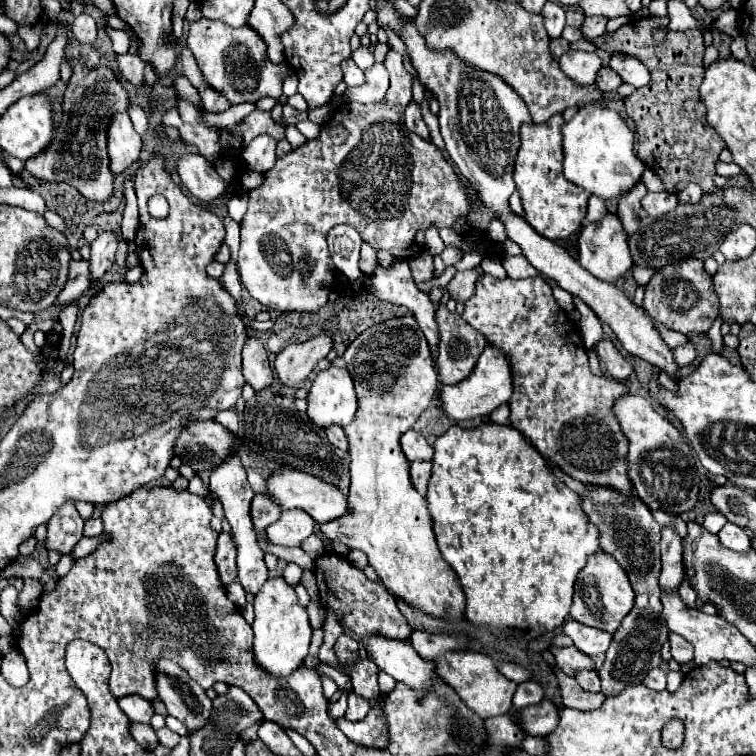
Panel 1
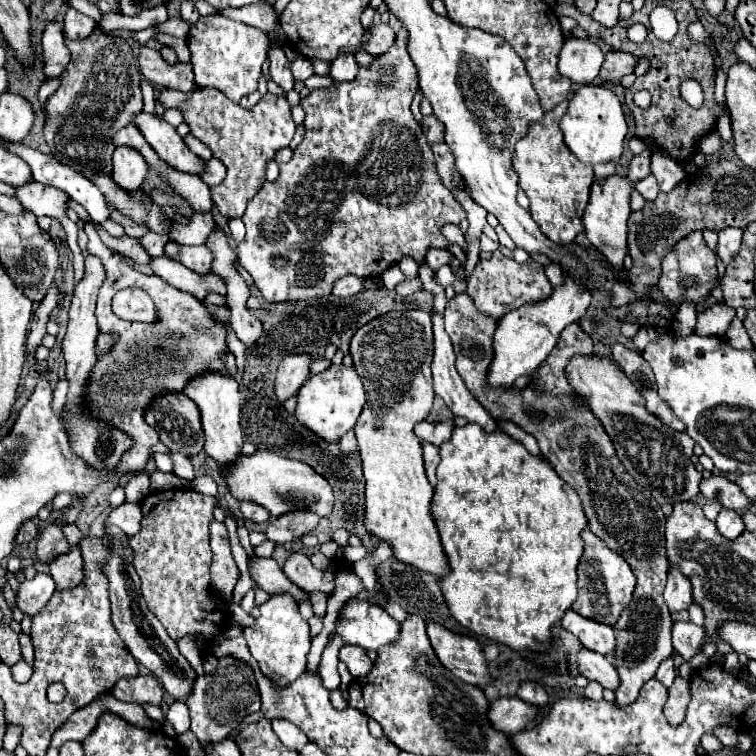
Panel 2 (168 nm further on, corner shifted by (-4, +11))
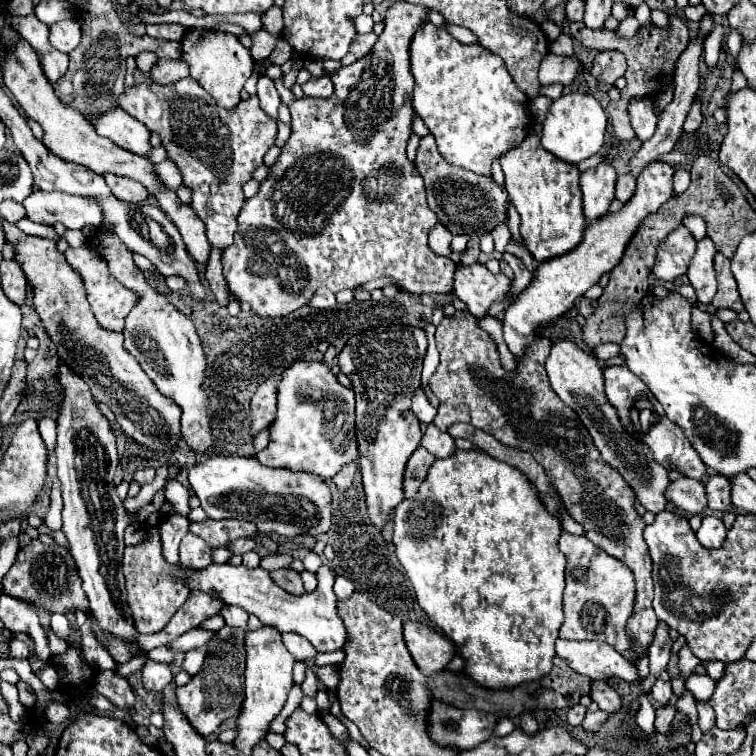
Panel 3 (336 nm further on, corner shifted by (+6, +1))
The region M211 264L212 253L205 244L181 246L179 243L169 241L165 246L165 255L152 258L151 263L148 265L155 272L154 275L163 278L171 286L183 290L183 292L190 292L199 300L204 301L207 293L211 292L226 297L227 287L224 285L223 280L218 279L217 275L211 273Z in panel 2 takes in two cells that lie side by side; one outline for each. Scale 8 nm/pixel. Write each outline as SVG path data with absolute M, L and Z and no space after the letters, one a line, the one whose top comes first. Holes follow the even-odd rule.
M169 241L165 246L165 255L175 258L176 261L200 276L211 273L212 253L205 244L181 246L179 243Z
M166 255L152 258L148 265L155 272L154 275L163 278L165 282L183 290L183 292L190 292L201 301L204 301L207 293L211 292L226 297L226 285L224 285L223 280L218 279L217 275L213 273L200 276L183 266L181 262L176 261L175 258Z

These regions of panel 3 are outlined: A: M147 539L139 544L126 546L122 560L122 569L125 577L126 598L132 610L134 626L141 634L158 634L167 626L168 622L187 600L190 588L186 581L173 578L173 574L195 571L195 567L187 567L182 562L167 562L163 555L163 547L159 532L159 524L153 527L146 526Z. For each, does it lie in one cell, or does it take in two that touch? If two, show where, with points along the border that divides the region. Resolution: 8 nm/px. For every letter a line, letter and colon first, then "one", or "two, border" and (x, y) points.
A: one

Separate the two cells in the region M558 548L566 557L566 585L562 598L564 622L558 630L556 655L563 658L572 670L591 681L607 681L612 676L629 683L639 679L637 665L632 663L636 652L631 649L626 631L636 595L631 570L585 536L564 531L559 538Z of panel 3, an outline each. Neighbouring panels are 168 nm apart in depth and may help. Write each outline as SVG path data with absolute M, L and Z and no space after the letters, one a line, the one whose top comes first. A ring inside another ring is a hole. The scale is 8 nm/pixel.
M564 531L559 538L558 548L566 557L566 585L562 598L564 622L558 630L558 637L567 640L606 642L627 660L632 661L636 657L636 652L631 649L626 631L636 595L631 570L621 560L613 558L585 536L576 536Z
M558 637L556 655L563 658L572 670L590 678L591 681L607 681L612 676L618 676L630 683L640 677L637 665L606 642Z

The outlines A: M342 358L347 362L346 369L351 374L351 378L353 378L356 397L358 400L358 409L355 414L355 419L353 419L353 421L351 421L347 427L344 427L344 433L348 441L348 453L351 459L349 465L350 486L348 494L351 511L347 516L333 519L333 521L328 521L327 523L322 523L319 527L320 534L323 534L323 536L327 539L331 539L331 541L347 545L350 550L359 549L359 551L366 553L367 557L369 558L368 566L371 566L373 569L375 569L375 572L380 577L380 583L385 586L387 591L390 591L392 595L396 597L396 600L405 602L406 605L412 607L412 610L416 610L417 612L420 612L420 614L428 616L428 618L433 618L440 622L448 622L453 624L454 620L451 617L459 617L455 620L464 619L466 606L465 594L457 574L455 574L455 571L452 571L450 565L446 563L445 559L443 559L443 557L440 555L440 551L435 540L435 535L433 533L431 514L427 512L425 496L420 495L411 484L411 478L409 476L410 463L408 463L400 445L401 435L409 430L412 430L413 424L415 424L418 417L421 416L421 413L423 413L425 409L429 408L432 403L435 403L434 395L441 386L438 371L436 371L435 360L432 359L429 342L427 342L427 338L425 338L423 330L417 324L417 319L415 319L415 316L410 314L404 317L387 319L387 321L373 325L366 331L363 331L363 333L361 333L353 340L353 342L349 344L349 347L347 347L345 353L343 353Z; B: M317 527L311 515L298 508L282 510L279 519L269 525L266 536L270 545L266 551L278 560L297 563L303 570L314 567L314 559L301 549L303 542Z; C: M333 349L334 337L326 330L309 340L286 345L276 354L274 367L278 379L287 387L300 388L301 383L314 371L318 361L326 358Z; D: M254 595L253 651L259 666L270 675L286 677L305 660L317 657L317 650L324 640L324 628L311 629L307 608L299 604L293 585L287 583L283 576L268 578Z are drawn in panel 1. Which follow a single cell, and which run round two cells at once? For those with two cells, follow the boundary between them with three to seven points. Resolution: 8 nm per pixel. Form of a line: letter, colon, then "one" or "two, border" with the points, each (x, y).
A: one
B: two, border (270, 544), (285, 546), (299, 546)
C: one
D: two, border (313, 630), (307, 652), (309, 658)

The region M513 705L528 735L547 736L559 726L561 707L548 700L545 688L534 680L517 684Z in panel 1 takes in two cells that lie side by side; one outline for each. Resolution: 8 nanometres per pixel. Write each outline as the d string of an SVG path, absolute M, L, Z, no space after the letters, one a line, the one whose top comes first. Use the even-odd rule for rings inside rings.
M534 680L523 681L517 684L513 696L513 705L517 710L536 705L545 698L545 688Z
M545 696L536 705L518 710L518 717L528 735L547 736L559 726L560 708Z

